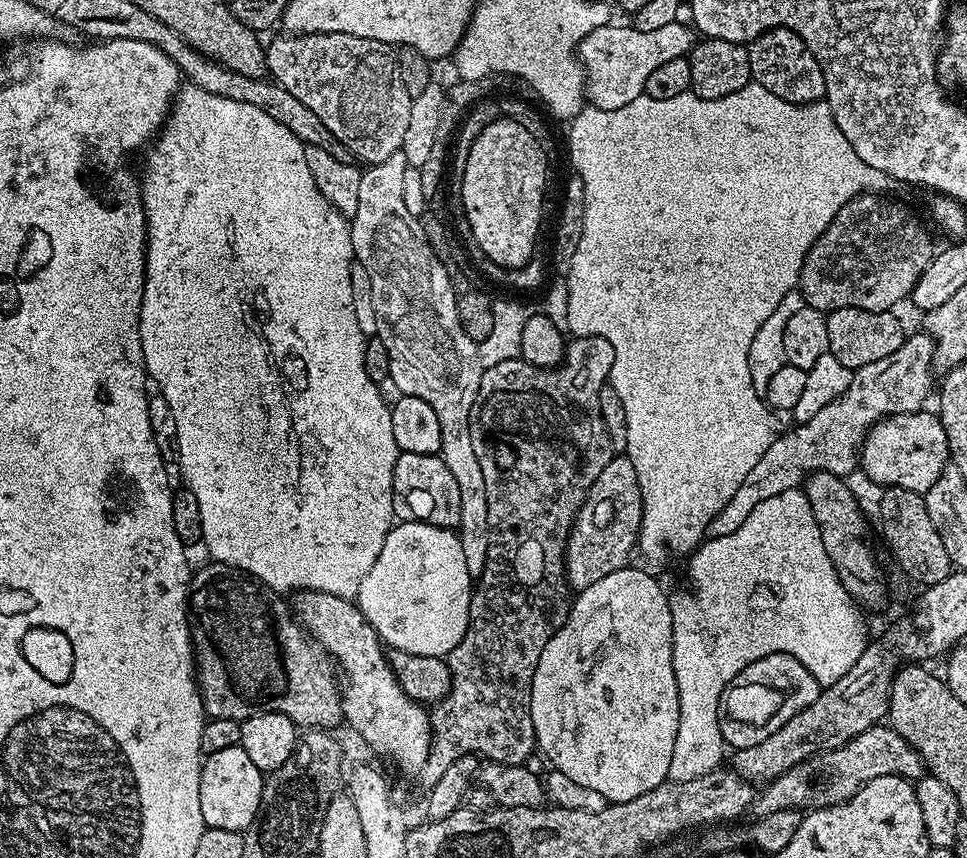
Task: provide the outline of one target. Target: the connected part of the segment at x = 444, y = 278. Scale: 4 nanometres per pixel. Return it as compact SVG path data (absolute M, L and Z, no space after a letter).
M403 151L390 154L390 158L386 158L386 162L378 162L377 164L369 164L361 171L360 181L358 182L358 210L354 210L354 214L350 218L350 227L352 230L352 255L355 263L361 264L366 270L366 278L370 278L370 294L374 302L374 314L378 318L378 330L376 336L380 337L385 343L386 352L389 355L390 370L389 377L394 378L395 384L399 385L404 396L417 396L422 398L422 402L430 402L430 407L434 410L434 414L438 414L438 422L442 425L442 446L438 455L444 459L446 466L450 469L450 474L454 474L455 481L458 482L458 490L462 494L462 518L458 535L462 542L462 554L466 558L466 570L470 570L473 578L479 578L482 570L486 566L486 558L488 557L488 547L492 545L488 533L488 499L486 498L486 481L482 478L482 466L478 466L478 454L474 454L474 438L472 437L472 418L476 406L476 395L480 389L480 373L482 365L480 362L479 350L477 341L472 340L466 334L466 330L462 326L462 322L458 318L458 306L456 305L456 291L452 289L450 278L446 274L446 270L442 266L442 262L434 254L432 243L428 240L428 235L424 233L423 223L414 215L410 214L410 210L406 210L406 202L402 202L402 174L409 167L406 162Z

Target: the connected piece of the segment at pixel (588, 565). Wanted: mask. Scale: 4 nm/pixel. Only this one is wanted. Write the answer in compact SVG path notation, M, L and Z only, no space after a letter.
M616 454L606 464L594 485L588 491L584 505L578 510L576 520L572 523L572 531L568 533L568 544L564 547L564 575L569 589L589 588L607 574L629 565L631 554L635 553L639 543L641 516L644 507L641 502L641 487L634 471L633 463L626 454Z

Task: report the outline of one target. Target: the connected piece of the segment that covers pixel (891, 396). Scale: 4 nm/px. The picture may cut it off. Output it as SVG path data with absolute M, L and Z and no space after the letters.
M923 330L909 335L890 358L881 358L879 362L870 362L870 366L855 369L850 386L830 406L818 410L807 424L796 424L792 429L781 431L779 438L772 443L770 450L758 458L754 470L746 474L742 486L734 490L734 498L722 506L722 510L712 520L712 536L734 534L750 510L774 494L782 494L791 488L800 488L814 472L829 472L835 476L851 477L851 472L858 468L858 457L864 447L864 437L881 420L889 416L919 412L928 400L928 391L932 388L932 337Z

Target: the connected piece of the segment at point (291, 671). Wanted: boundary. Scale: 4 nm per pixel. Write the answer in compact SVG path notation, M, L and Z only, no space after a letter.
M208 562L205 568L197 567L192 577L192 587L188 598L190 609L190 627L192 630L192 651L196 662L196 683L200 685L200 697L204 703L204 711L211 719L230 718L242 721L254 714L273 712L274 714L286 714L290 722L296 724L300 730L332 730L336 723L341 723L344 711L340 705L341 685L338 683L338 672L331 659L322 655L321 649L310 639L307 632L300 627L295 615L289 614L276 600L272 589L267 588L260 581L252 579L251 576L231 568L225 564Z

